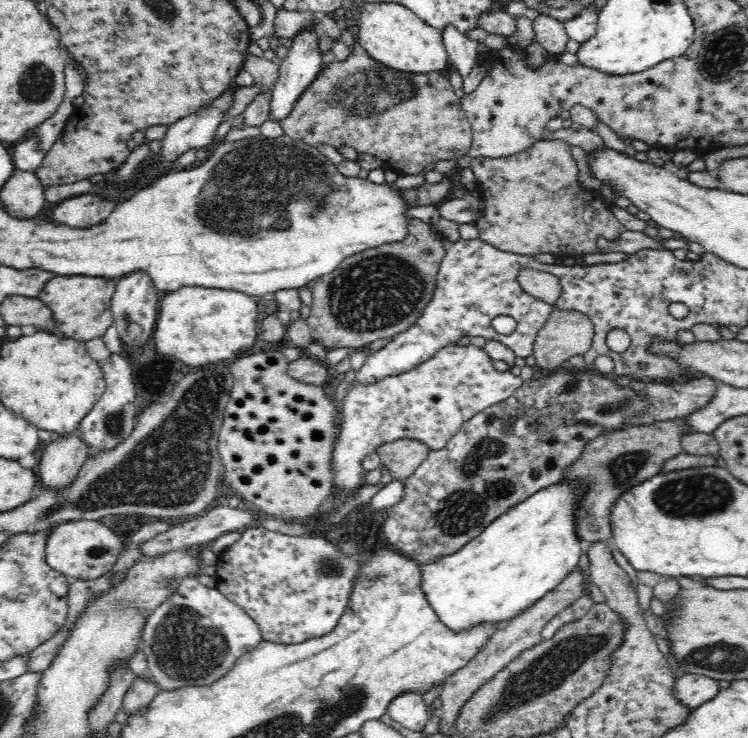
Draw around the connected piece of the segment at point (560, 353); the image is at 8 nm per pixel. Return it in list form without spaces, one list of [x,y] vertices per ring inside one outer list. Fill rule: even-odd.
[[[552,306],[550,316],[537,332],[532,355],[536,359],[534,368],[545,374],[556,372],[560,364],[578,354],[587,355],[593,344],[594,327],[585,314]]]

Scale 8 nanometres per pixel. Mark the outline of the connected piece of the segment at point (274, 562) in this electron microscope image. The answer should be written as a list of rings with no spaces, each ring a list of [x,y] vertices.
[[[261,526],[240,531],[242,538],[226,552],[218,555],[218,563],[215,565],[215,588],[254,619],[260,629],[262,640],[293,645],[324,636],[334,630],[350,602],[353,581],[360,574],[361,554],[344,555],[340,546],[326,540],[324,533],[317,533],[315,536],[291,536]]]

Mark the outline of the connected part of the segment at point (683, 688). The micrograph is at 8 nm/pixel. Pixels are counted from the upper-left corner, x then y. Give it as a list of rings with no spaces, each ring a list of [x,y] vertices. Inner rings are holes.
[[[682,674],[678,676],[676,686],[673,688],[673,695],[678,702],[692,709],[702,706],[719,692],[718,680],[709,674]]]

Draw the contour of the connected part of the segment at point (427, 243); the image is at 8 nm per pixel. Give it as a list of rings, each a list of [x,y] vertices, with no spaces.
[[[408,218],[408,234],[402,242],[382,244],[344,258],[336,270],[316,278],[312,286],[313,301],[308,308],[311,339],[324,349],[359,348],[381,340],[392,340],[408,330],[428,306],[436,288],[436,274],[446,252],[446,242],[436,228],[418,218]]]

